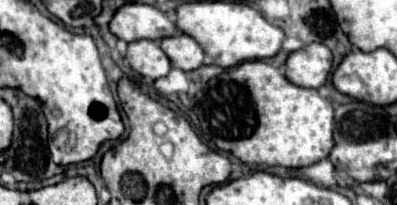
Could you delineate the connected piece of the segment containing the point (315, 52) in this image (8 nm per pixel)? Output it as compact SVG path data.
M311 43L291 53L285 69L285 75L291 83L307 89L319 89L329 79L329 73L333 69L333 55L329 53L329 49L325 49L325 45Z

